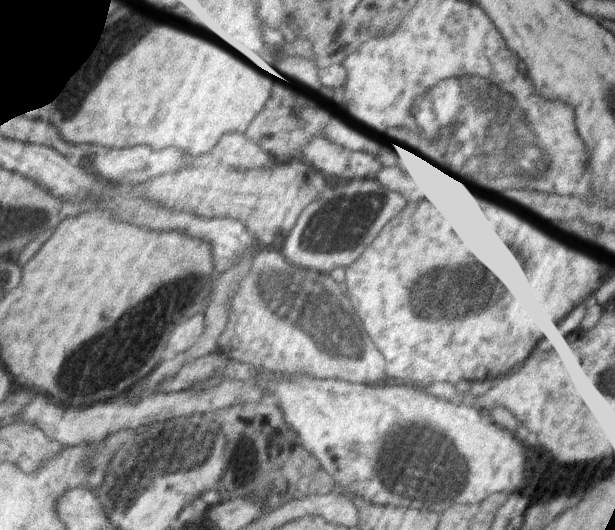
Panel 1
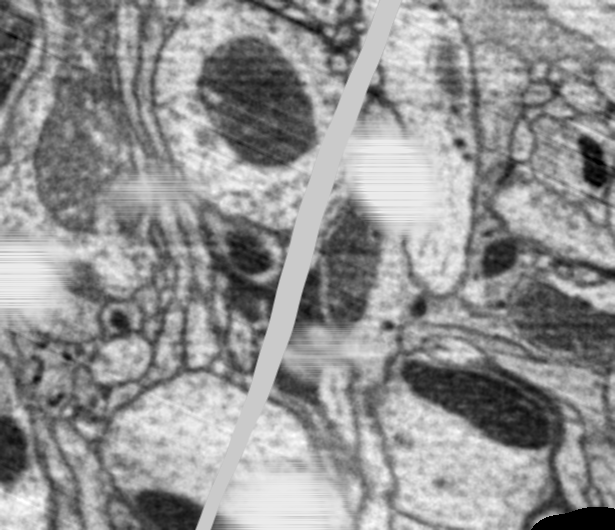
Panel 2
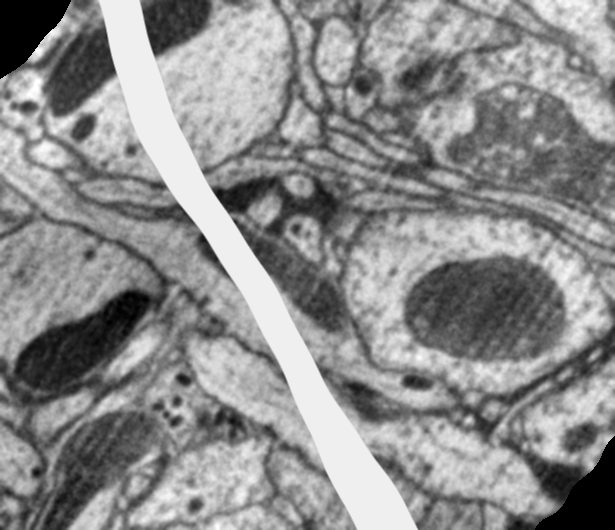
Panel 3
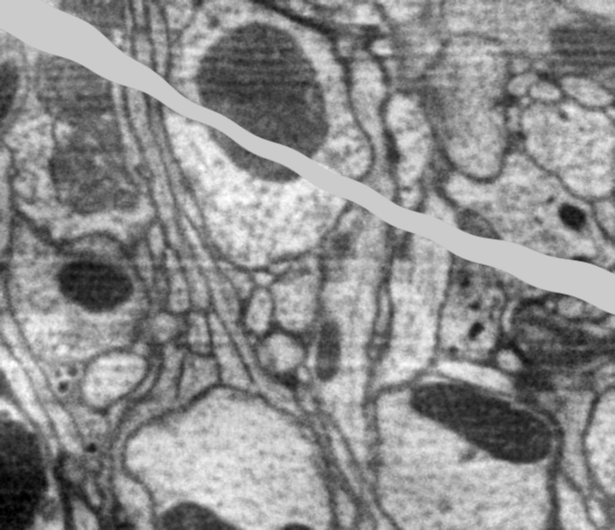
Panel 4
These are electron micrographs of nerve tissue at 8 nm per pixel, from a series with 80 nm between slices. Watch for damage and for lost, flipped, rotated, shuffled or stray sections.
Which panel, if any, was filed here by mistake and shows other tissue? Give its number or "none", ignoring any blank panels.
none

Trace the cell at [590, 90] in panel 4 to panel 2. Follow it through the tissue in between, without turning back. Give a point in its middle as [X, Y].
[586, 99]

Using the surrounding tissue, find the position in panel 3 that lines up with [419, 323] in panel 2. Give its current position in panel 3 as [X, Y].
[190, 327]

